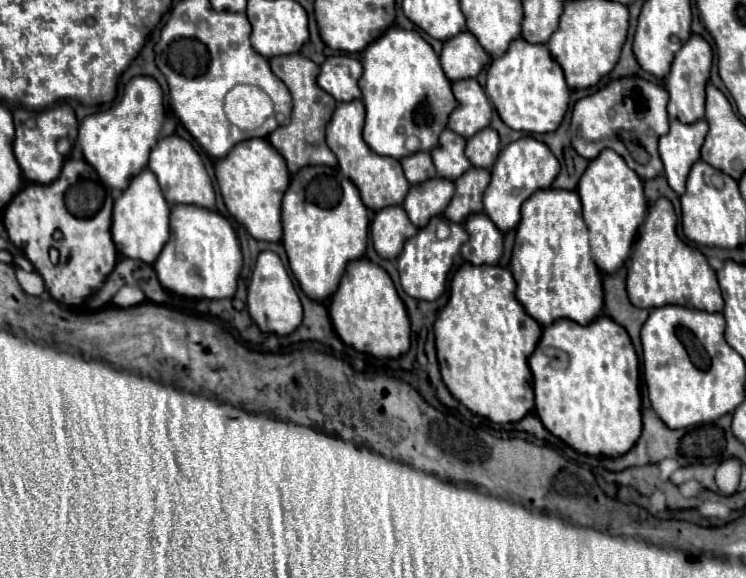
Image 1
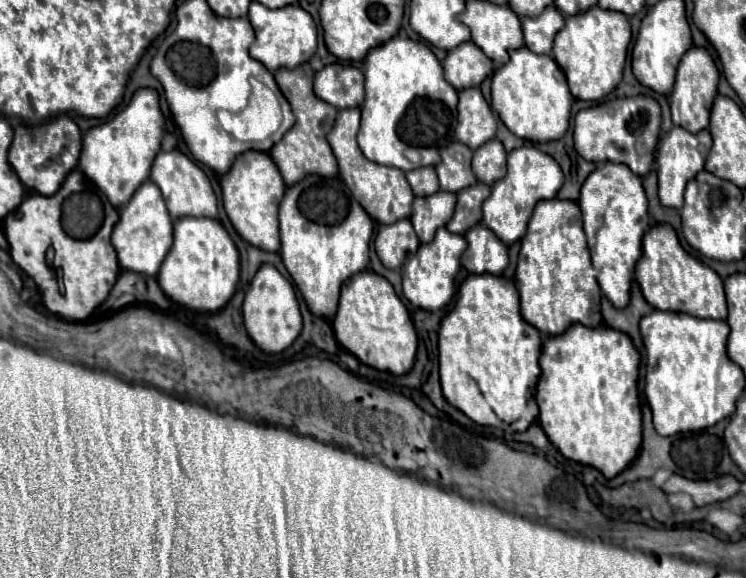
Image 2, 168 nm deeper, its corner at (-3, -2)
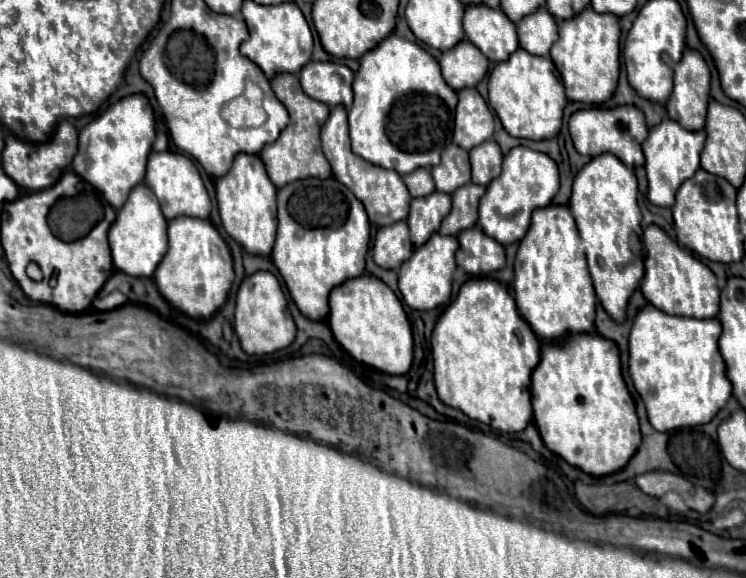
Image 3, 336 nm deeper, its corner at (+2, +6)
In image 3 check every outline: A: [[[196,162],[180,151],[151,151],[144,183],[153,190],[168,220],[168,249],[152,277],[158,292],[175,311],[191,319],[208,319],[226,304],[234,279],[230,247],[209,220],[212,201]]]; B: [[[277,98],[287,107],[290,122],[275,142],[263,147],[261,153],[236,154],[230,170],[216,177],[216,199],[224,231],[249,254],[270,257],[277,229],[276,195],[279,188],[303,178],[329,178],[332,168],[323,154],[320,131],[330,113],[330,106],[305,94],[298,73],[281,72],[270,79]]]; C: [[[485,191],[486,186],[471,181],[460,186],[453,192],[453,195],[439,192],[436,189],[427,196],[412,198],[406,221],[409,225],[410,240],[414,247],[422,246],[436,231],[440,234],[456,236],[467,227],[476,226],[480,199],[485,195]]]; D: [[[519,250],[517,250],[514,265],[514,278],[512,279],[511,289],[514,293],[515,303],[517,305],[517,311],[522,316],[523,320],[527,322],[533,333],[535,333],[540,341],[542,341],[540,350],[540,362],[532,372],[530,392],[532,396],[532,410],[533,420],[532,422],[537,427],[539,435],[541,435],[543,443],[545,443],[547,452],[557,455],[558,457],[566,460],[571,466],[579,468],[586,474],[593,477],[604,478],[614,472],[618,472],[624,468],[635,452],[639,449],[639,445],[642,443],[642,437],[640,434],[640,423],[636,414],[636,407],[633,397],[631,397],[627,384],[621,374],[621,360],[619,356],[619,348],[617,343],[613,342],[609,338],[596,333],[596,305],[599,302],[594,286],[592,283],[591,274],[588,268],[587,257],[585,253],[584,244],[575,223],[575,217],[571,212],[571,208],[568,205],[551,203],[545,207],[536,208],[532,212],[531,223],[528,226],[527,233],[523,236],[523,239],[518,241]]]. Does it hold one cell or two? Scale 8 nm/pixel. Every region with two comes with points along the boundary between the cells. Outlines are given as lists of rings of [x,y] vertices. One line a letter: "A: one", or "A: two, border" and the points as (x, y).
A: two, border (208, 219), (179, 214), (168, 221)
B: two, border (259, 155), (266, 169), (267, 176), (278, 188)
C: two, border (452, 195), (451, 207), (440, 222), (438, 230)
D: two, border (595, 331), (569, 331), (558, 341), (548, 340), (543, 342)

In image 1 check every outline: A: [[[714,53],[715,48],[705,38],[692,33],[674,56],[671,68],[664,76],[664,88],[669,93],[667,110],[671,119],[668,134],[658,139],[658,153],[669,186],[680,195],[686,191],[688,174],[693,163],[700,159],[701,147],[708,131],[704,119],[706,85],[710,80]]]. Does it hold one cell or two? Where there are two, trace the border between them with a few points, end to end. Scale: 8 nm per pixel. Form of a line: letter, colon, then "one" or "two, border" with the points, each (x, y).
A: two, border (671, 118), (678, 119), (683, 123), (691, 123), (696, 119), (703, 119)

